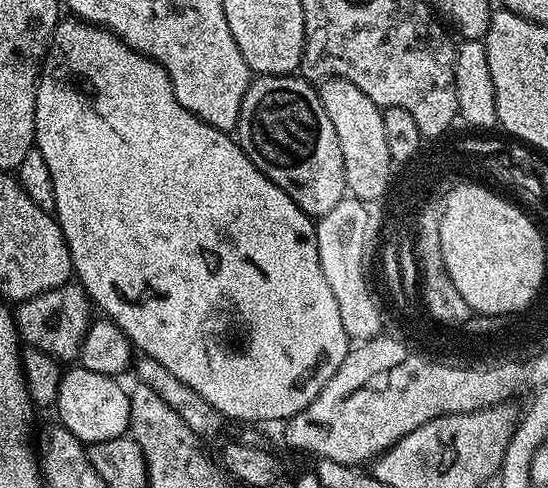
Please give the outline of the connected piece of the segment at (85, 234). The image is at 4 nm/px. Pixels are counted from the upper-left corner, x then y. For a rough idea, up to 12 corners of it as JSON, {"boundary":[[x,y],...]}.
{"boundary":[[59,19],[77,283],[227,421],[352,344],[315,221],[156,61]]}

